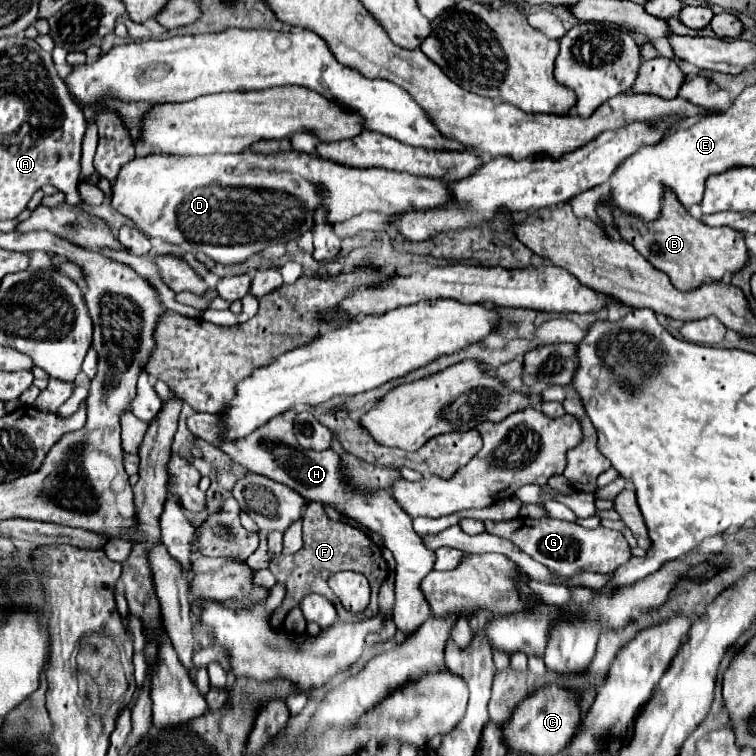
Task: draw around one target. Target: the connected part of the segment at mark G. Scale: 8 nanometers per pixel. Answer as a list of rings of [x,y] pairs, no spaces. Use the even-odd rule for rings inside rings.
[[[514,518],[508,522],[484,522],[486,532],[502,536],[510,542],[514,542],[522,552],[532,556],[534,560],[548,566],[552,572],[558,572],[558,576],[576,576],[582,570],[588,572],[614,572],[622,564],[626,564],[632,558],[630,546],[622,532],[608,530],[608,528],[582,528],[574,522],[566,520],[530,520],[530,518]]]

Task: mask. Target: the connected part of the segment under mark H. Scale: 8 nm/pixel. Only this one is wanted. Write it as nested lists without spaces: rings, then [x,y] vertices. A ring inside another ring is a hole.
[[[286,410],[280,416],[268,420],[266,424],[258,426],[252,434],[238,440],[228,440],[222,434],[222,422],[216,414],[192,414],[186,424],[190,432],[196,438],[202,438],[210,442],[212,446],[226,452],[234,462],[242,464],[254,474],[268,476],[276,482],[286,484],[288,488],[296,490],[306,500],[322,502],[328,506],[334,506],[336,510],[348,514],[350,518],[364,524],[368,530],[380,534],[384,538],[384,546],[394,554],[396,560],[396,604],[394,604],[394,622],[398,628],[414,632],[420,628],[430,616],[430,604],[426,602],[420,582],[434,570],[434,550],[426,548],[422,538],[412,528],[412,518],[396,504],[392,496],[386,492],[376,494],[354,494],[342,480],[340,472],[340,456],[336,452],[304,452],[302,446],[298,446],[298,440],[294,436],[294,418],[296,410]]]

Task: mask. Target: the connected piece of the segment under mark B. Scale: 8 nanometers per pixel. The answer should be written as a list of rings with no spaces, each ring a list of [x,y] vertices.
[[[670,188],[664,190],[660,216],[650,224],[646,224],[642,218],[620,212],[618,206],[612,208],[612,214],[622,238],[626,238],[626,242],[630,242],[654,268],[666,272],[678,290],[696,288],[706,280],[722,280],[726,272],[736,272],[748,262],[742,232],[728,226],[714,228],[692,218]]]

